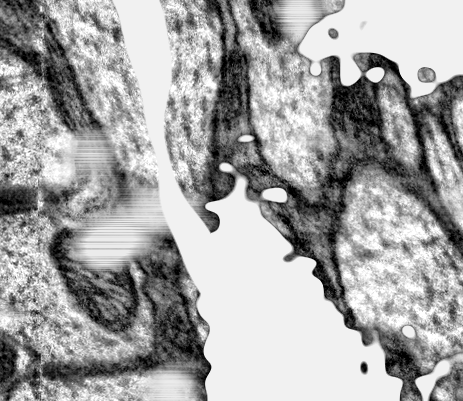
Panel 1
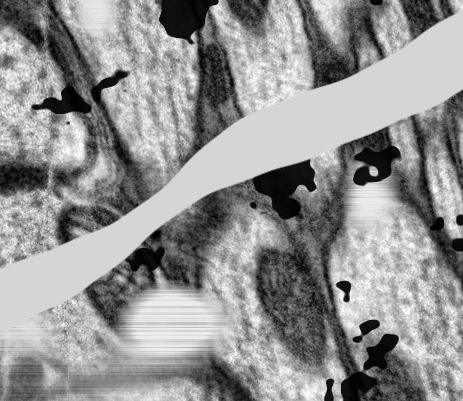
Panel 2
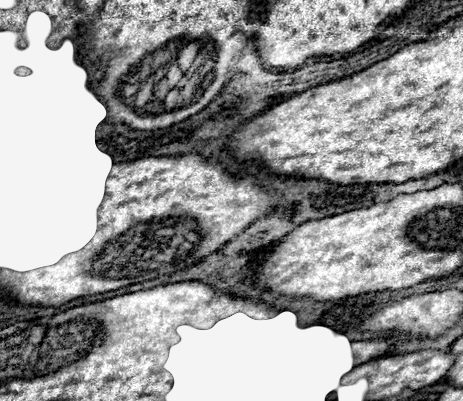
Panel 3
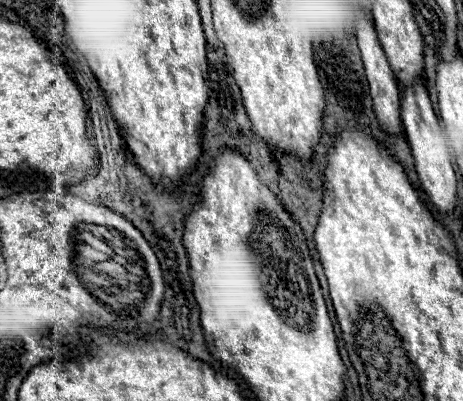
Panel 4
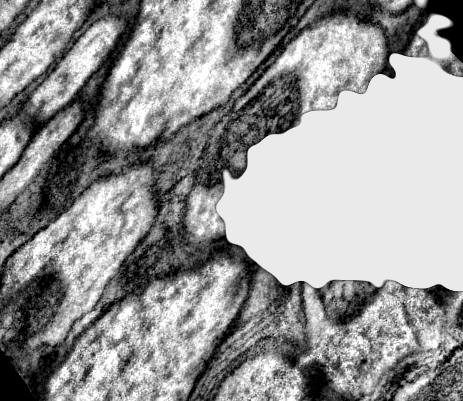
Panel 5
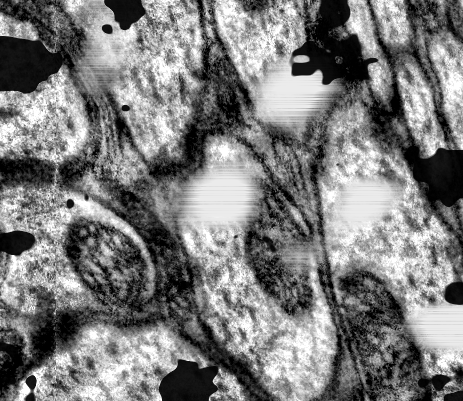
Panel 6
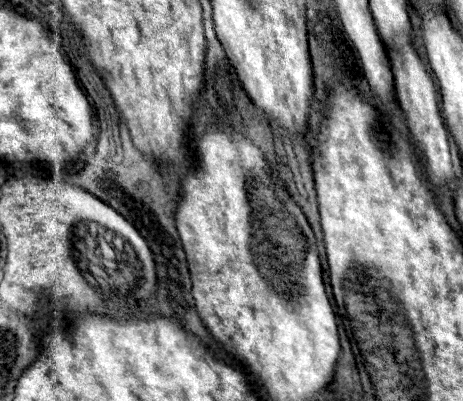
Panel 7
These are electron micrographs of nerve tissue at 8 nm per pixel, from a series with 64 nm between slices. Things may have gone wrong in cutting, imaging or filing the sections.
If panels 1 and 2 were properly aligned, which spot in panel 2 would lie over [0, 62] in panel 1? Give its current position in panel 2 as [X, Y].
[2, 40]

